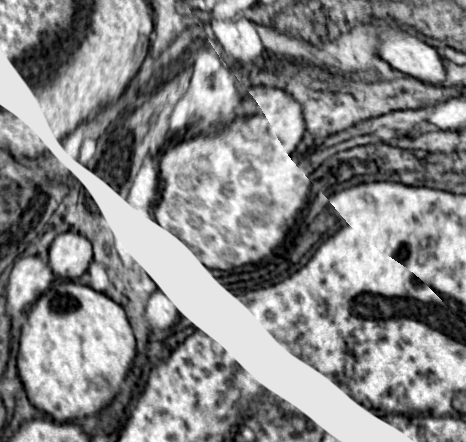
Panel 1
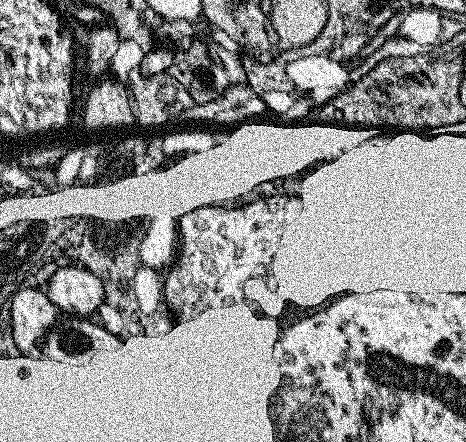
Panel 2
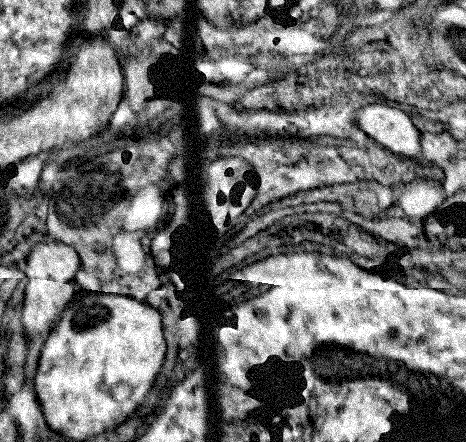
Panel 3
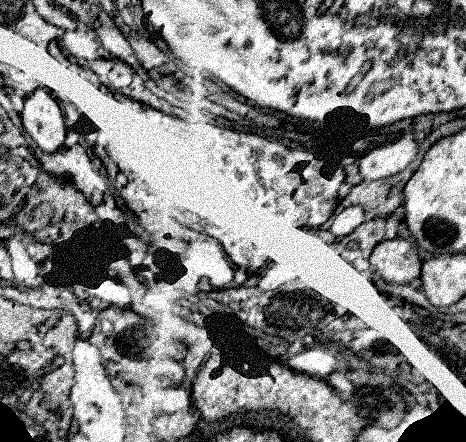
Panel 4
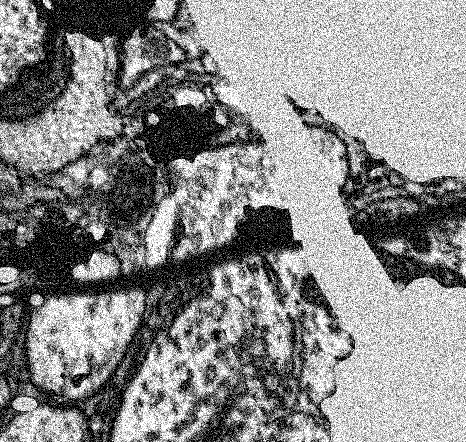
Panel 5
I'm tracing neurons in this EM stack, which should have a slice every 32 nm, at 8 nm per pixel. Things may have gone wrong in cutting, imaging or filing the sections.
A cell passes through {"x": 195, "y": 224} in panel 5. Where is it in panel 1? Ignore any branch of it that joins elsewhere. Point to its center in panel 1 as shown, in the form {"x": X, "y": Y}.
{"x": 227, "y": 197}

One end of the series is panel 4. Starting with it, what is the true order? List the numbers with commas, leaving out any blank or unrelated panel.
4, 3, 2, 1, 5

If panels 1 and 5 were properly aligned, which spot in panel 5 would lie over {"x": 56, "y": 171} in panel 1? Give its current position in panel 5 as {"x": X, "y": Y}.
{"x": 69, "y": 194}

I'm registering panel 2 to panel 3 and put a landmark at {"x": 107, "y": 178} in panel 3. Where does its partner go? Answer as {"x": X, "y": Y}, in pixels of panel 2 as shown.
{"x": 125, "y": 168}

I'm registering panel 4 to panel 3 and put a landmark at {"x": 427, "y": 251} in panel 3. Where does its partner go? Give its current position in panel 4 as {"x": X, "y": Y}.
{"x": 102, "y": 9}

